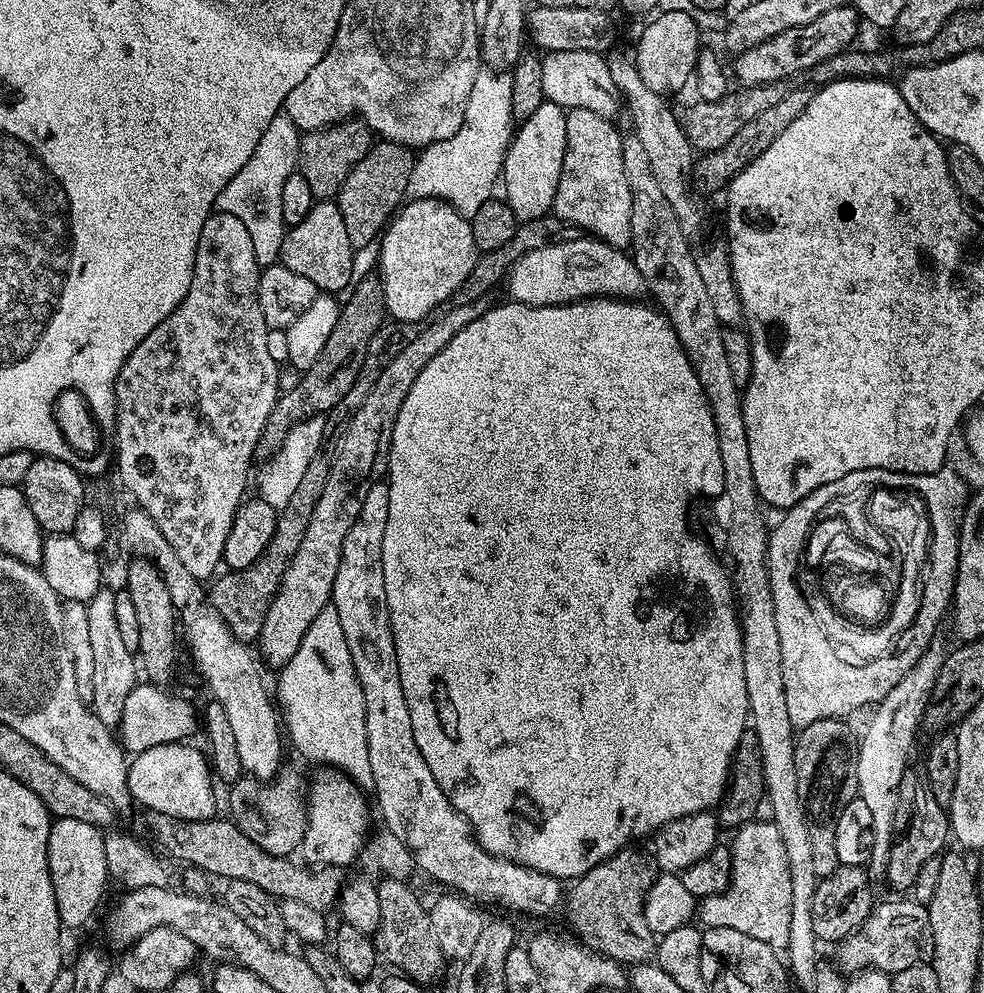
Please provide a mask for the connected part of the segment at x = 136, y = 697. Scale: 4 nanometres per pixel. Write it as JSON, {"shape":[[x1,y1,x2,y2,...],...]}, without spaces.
{"shape":[[147,682,137,683,126,698,118,725,118,744,125,753,145,752,154,746,178,744,187,741,198,728,198,712,195,712,180,696,171,696,163,687]]}

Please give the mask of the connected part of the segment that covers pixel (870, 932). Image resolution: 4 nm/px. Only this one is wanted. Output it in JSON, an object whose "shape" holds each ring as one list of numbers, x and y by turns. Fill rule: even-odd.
{"shape":[[892,898,885,904,877,903,872,909,872,913,865,918,864,923,842,941,839,941,834,957,835,963,841,973,855,974,865,970,875,970,877,972,887,972,895,974,906,970,915,964,923,964,932,955,932,931,930,930,930,918,925,905,918,904,912,898]]}

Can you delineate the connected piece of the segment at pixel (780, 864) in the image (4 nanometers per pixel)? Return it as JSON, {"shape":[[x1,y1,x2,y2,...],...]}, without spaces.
{"shape":[[757,818,741,827,730,843,732,857,732,878,728,881,728,889,717,896,706,896,698,904,698,920,704,928,726,926,729,930,739,930,741,934,750,934,750,938,758,938,758,942,766,942,777,950,787,949,790,934,790,870,786,862,786,846,782,846,782,834,778,834,778,826,767,819]]}

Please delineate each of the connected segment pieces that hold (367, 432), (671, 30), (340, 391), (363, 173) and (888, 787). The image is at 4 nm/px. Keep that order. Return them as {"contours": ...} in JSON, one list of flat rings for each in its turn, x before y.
{"contours":[[[402,348,382,370,361,408,354,414,345,436,339,439,335,447,333,466,325,489,314,506,302,542,277,586,276,596,269,602,262,622,258,652,263,663,268,663,273,670,283,668,290,658,294,658,306,630,310,628,310,622,314,622,314,618,329,607,334,578,340,565,342,542,356,520,370,486,388,471,388,451,392,445,394,422,398,418,400,403,417,378,417,372,412,370,412,354]],[[691,11,663,12,649,19,653,20,645,26,644,33,640,36,640,45,637,46,636,52,634,51,634,59,642,82,646,82,650,90,669,94,668,92,678,91,687,80,689,83,693,79,696,56,702,49,702,43,700,43,700,32,696,29,697,17]],[[375,277,364,278,360,282,358,280,349,294,348,300,343,301,340,307,338,322,335,323,333,333,327,338,322,353,308,369,303,371,294,388,287,389,277,397,259,442,256,443,255,457,257,459,271,459,284,444,285,438,295,424,311,416,327,414,351,387,362,364,368,341,385,323,386,313,380,283]],[[380,142,358,161,354,170,350,170,346,182,342,182,340,191,334,197,334,203,340,207,342,222,346,222,346,234,350,237,353,249,360,250,381,235,382,229,405,197,404,190,410,182,413,163,413,149,404,144]],[[936,642,931,643,922,656,918,658,918,662,914,664,909,673,894,686,890,694,886,694,875,705,874,711,876,713,873,714,872,721,869,722,868,729,864,732,864,737,861,738,860,736,858,740,858,747,856,749,857,790,858,799,866,802,866,806,870,809,870,818,872,819,870,855,866,860,866,871,873,881,878,880,880,882,884,880,886,862,888,861,890,846,892,845,892,823,896,817,896,803,900,793,900,784,910,768,910,765,908,765,908,755,912,752,912,743,916,740,916,731,921,731,924,723,924,712,928,709,928,702,932,698,936,679,944,665,946,652,945,649,940,649,938,644]]]}

